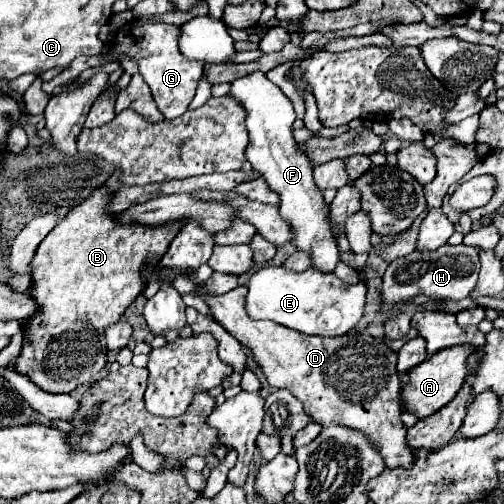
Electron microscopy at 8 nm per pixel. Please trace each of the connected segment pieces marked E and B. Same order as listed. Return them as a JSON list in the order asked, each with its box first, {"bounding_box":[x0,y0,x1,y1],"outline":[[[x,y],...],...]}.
[{"bounding_box":[245,266,365,336],"outline":[[[263,266],[249,280],[245,310],[253,320],[271,320],[303,334],[343,336],[361,318],[365,306],[365,284],[345,284],[335,274],[323,274],[315,268],[291,272],[283,266]]]},{"bounding_box":[13,188,181,394],"outline":[[[105,188],[93,190],[79,206],[75,206],[39,244],[31,262],[31,288],[29,296],[37,304],[37,314],[33,314],[23,326],[23,348],[19,358],[13,362],[15,370],[27,374],[35,384],[53,394],[67,394],[79,386],[79,376],[97,376],[107,364],[107,344],[103,342],[105,328],[121,320],[127,306],[143,290],[141,264],[153,268],[159,258],[167,252],[171,238],[177,234],[181,224],[147,228],[139,224],[117,224],[113,214],[107,214],[105,206],[109,202],[109,192]]]}]

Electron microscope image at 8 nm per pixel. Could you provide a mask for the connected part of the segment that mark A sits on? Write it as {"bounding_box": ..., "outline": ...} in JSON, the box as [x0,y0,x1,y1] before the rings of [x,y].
{"bounding_box":[401,346,475,418],"outline":[[[473,346],[447,348],[447,350],[441,350],[441,352],[433,354],[431,358],[421,362],[413,370],[409,370],[407,372],[409,382],[405,382],[403,388],[401,388],[401,406],[403,406],[403,410],[407,410],[407,412],[411,412],[419,418],[425,418],[425,416],[437,412],[449,400],[453,400],[455,394],[459,392],[459,386],[463,384],[463,380],[471,374],[465,368],[465,360],[473,350],[475,350]]]}

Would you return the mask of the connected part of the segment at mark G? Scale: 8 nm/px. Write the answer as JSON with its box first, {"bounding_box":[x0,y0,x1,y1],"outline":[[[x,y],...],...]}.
{"bounding_box":[42,20,203,120],"outline":[[[137,20],[127,22],[127,24],[123,24],[117,30],[115,42],[111,42],[111,46],[107,48],[107,54],[75,58],[67,70],[63,70],[53,80],[42,84],[42,89],[47,94],[53,94],[53,90],[57,86],[71,82],[83,70],[87,70],[87,68],[99,68],[99,66],[105,66],[109,62],[119,62],[121,56],[127,56],[127,58],[131,58],[139,66],[139,74],[143,76],[143,80],[151,88],[151,94],[155,96],[155,104],[165,114],[165,118],[167,120],[177,118],[177,116],[185,114],[189,102],[195,96],[197,82],[199,82],[201,74],[203,74],[203,62],[183,58],[183,54],[177,48],[177,36],[179,36],[179,26],[173,26],[173,24],[165,24],[165,22],[143,22],[141,24]]]}

